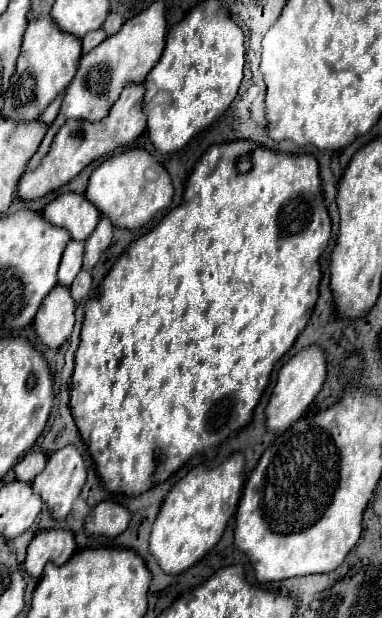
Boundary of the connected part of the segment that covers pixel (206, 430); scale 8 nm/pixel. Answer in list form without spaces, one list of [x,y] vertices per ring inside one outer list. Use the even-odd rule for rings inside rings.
[[[231,141],[231,143],[221,143],[221,145],[211,145],[203,157],[197,161],[193,173],[189,175],[187,179],[187,187],[185,187],[185,193],[183,193],[183,203],[179,207],[175,207],[173,211],[169,211],[147,235],[139,237],[137,241],[133,241],[127,251],[115,261],[115,265],[111,267],[111,271],[107,273],[107,277],[103,279],[101,286],[97,289],[96,294],[91,298],[91,301],[87,303],[85,307],[85,321],[83,321],[83,327],[81,327],[81,343],[79,343],[79,349],[75,353],[75,369],[73,369],[73,377],[71,377],[71,415],[75,419],[75,425],[83,437],[83,441],[87,443],[89,447],[89,453],[91,457],[95,459],[95,465],[97,465],[97,471],[101,475],[101,481],[105,483],[105,487],[109,491],[117,491],[117,493],[127,493],[127,495],[139,495],[159,483],[163,483],[167,477],[171,477],[185,461],[189,461],[193,455],[197,453],[203,453],[203,451],[213,451],[221,441],[225,441],[231,433],[239,431],[243,425],[247,425],[251,421],[251,415],[253,415],[253,409],[255,405],[259,403],[259,397],[263,393],[263,389],[267,387],[269,383],[269,375],[271,375],[271,369],[275,367],[275,363],[291,349],[291,345],[295,343],[297,335],[305,329],[309,317],[311,317],[311,311],[317,303],[317,287],[319,287],[319,279],[321,279],[321,265],[319,265],[319,259],[321,255],[325,253],[327,249],[327,243],[329,243],[329,237],[331,237],[331,219],[329,219],[329,213],[327,213],[327,207],[325,207],[325,201],[323,201],[323,193],[321,193],[321,179],[319,179],[319,165],[315,161],[313,155],[287,155],[287,153],[279,153],[279,151],[271,151],[267,147],[261,147],[261,145],[255,145],[253,141]]]

